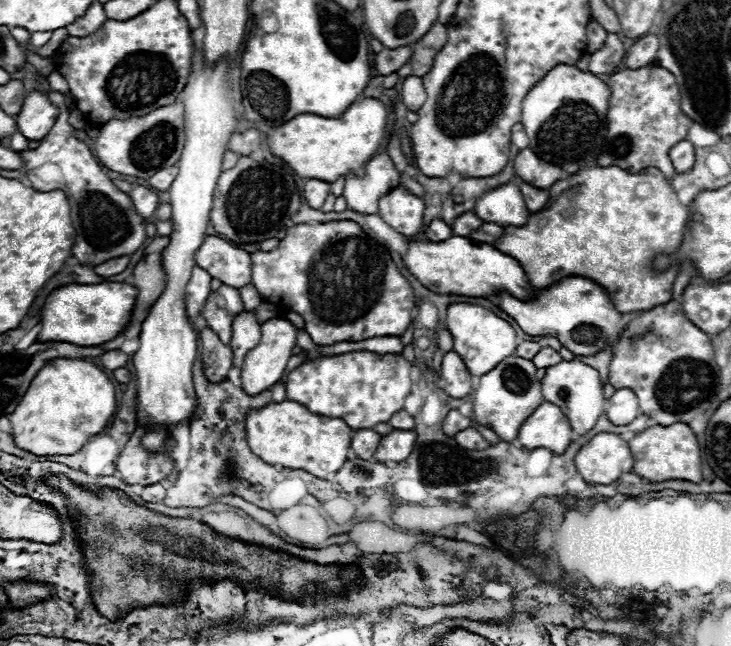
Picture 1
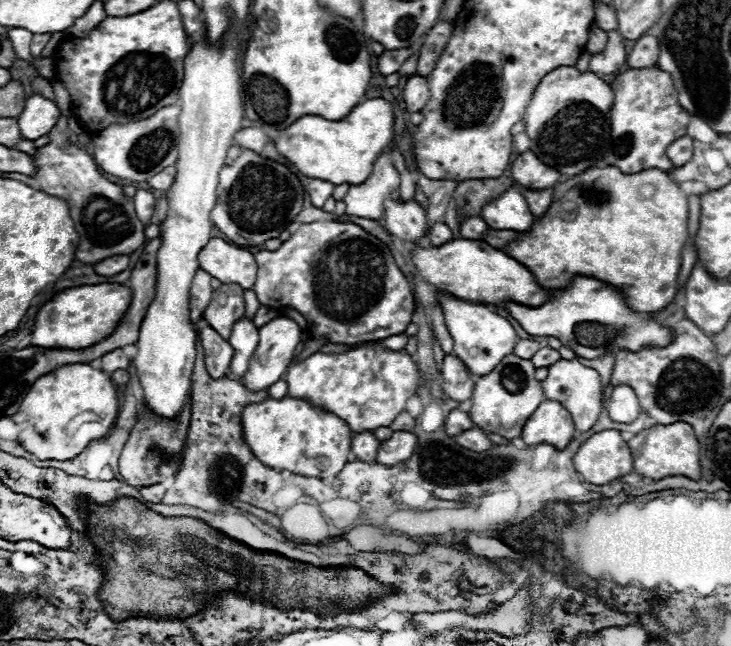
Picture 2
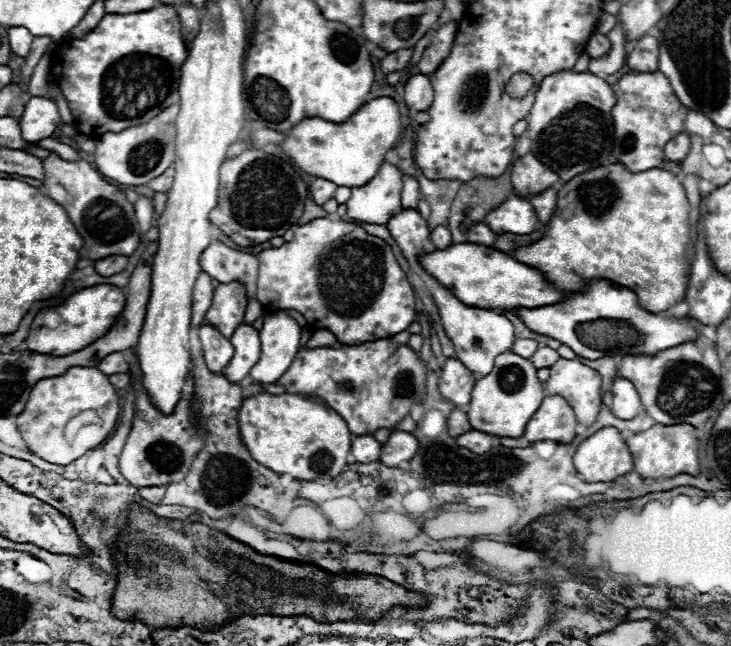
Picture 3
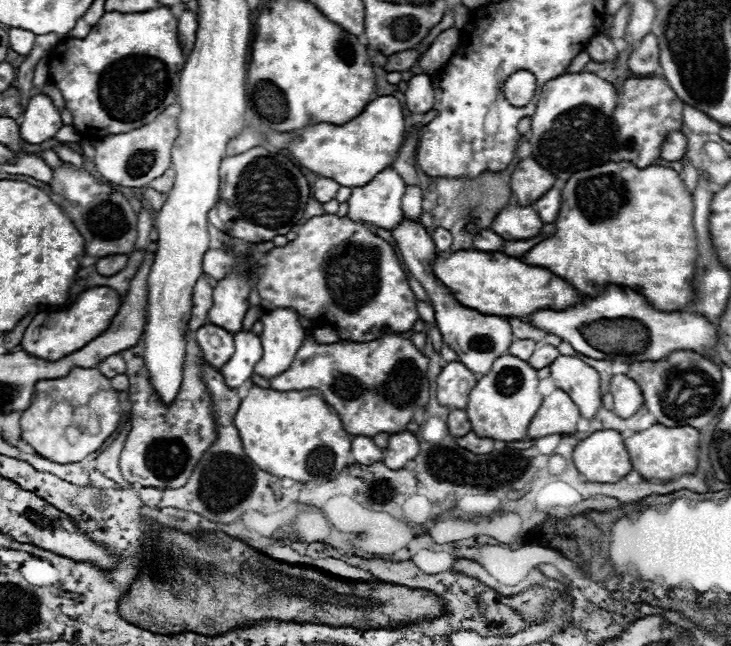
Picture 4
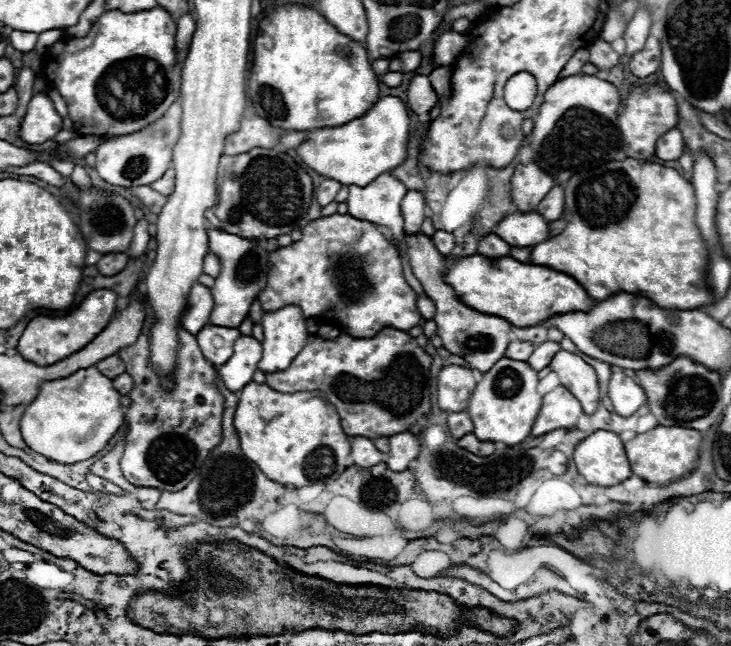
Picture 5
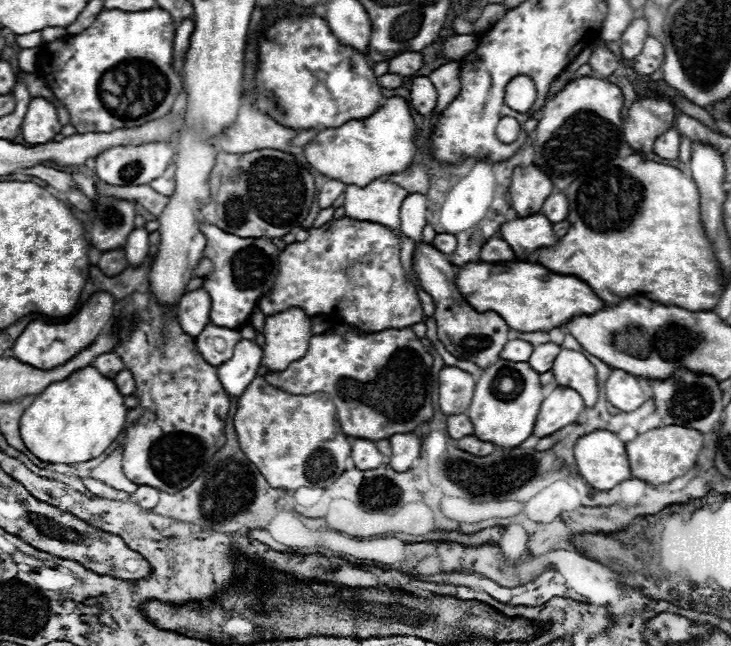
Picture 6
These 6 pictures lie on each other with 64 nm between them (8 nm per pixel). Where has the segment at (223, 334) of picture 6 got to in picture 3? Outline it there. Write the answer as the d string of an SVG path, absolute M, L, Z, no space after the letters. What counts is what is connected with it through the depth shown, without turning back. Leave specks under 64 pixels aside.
M202 324L200 326L200 342L202 342L206 366L214 374L222 374L222 370L234 356L234 348L232 348L230 340L226 340L214 326Z

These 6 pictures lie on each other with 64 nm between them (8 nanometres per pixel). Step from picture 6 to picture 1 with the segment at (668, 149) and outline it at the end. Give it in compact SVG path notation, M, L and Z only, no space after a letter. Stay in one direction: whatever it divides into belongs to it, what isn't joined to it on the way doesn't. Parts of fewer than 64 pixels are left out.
M684 140L684 142L678 142L676 146L672 146L670 150L670 160L676 168L678 174L686 174L694 168L694 162L696 162L696 154L694 154L694 146Z

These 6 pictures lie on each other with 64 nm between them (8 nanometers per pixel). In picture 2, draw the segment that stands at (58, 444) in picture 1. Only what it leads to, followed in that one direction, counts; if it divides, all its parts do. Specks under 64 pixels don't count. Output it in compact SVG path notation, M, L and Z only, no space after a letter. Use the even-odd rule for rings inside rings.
M64 364L32 384L12 420L22 428L18 440L30 454L40 460L68 460L80 454L88 442L108 434L116 414L116 388L106 372L90 364ZM82 412L90 412L90 422L84 422L80 428L70 428L72 418Z

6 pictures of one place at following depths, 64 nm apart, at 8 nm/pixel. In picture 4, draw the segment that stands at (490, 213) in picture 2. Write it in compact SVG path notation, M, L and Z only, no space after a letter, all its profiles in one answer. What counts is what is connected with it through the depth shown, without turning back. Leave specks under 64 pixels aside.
M508 204L494 216L490 228L506 240L528 240L540 232L542 224L532 206Z

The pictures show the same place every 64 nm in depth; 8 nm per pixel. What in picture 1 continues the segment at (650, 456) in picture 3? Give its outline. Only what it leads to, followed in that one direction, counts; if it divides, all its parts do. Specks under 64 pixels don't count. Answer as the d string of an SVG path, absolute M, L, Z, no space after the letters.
M672 424L672 426L652 426L640 434L636 434L630 442L630 450L634 454L634 472L650 482L664 480L688 480L700 482L700 446L688 424Z

